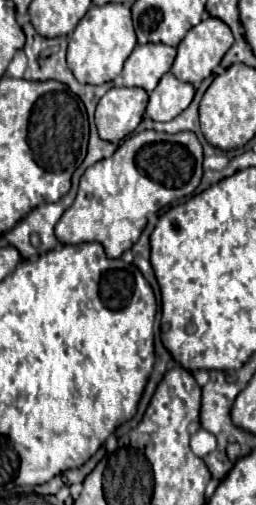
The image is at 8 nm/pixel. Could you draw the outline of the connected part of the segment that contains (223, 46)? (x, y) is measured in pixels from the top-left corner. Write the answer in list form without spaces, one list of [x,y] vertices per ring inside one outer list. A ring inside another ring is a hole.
[[[219,18],[201,20],[197,26],[193,26],[185,34],[185,38],[181,40],[181,44],[177,46],[177,56],[175,56],[175,62],[173,62],[171,72],[179,80],[189,82],[189,84],[193,84],[197,88],[213,72],[213,68],[219,66],[221,58],[231,48],[231,44],[233,44],[233,34],[231,34],[231,28],[225,22],[221,22]]]

